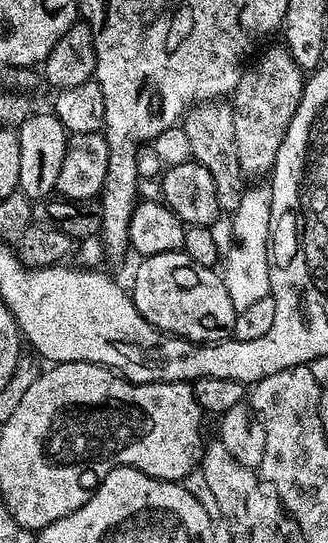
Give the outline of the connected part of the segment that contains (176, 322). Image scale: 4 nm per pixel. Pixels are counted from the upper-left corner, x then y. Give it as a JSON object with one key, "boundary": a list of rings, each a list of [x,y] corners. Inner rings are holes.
{"boundary":[[[178,250],[149,256],[135,270],[135,287],[130,287],[137,312],[158,330],[191,342],[222,342],[232,337],[236,310],[222,277],[212,267],[197,264]]]}

